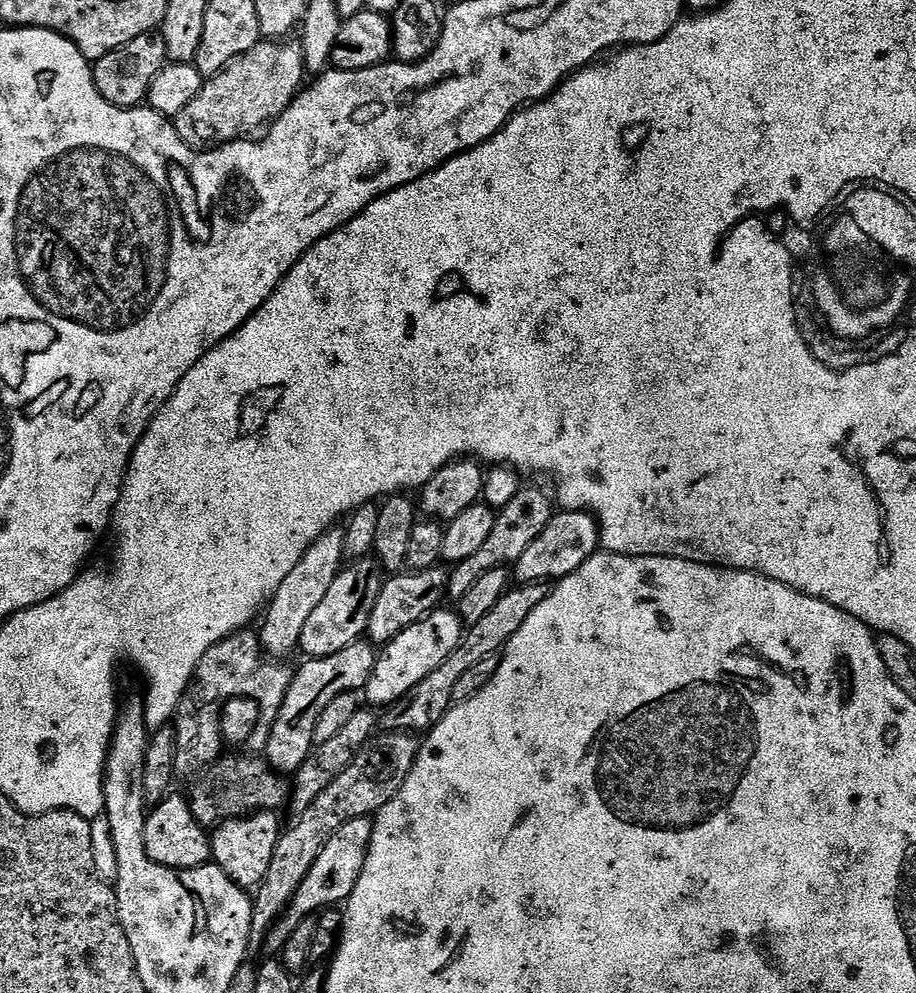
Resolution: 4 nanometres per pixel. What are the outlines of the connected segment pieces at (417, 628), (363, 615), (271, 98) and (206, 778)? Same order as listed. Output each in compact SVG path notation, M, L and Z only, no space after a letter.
M441 606L435 612L428 613L379 649L374 670L362 689L363 699L369 705L397 704L406 693L414 690L414 686L418 686L418 682L422 682L422 678L426 678L426 674L434 674L434 670L438 670L438 666L442 666L442 662L454 654L466 635L466 625L455 611L447 612L446 608Z
M360 558L341 568L338 578L334 578L334 586L330 586L326 598L322 598L322 603L311 612L302 629L299 651L317 660L338 654L338 650L346 650L346 646L357 643L367 633L370 610L374 610L374 602L378 602L385 579L380 564L372 558Z
M262 42L217 76L205 79L194 102L174 117L179 143L211 150L232 140L251 137L256 134L252 132L275 122L292 105L306 77L303 47L288 43L292 42Z
M221 755L215 764L208 765L206 771L199 777L200 785L190 795L194 818L202 825L215 826L233 816L251 816L253 812L261 810L280 810L290 800L290 784L276 769L268 765L267 759L256 756L228 756Z

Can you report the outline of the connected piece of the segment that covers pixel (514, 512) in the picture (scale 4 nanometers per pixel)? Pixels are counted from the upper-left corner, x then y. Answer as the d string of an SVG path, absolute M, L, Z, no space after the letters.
M524 486L518 494L514 494L514 498L510 498L510 502L506 502L504 508L496 512L494 530L490 530L490 538L486 538L485 544L475 554L470 554L470 558L466 558L448 572L446 596L449 601L452 599L452 602L459 602L466 590L470 590L470 586L474 586L474 582L478 582L478 578L486 574L486 570L512 566L518 558L522 558L522 553L529 548L530 542L534 542L534 538L538 538L542 530L546 530L553 518L554 500L549 493L548 496L540 488Z

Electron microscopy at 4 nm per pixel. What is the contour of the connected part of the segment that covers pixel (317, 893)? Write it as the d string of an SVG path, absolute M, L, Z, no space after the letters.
M372 816L350 818L350 822L346 822L346 826L342 826L342 830L338 830L338 834L330 838L330 842L326 842L314 866L310 866L310 874L302 878L302 886L298 886L298 892L288 903L288 908L266 934L262 949L265 957L279 957L283 953L286 942L290 942L290 934L298 930L303 920L315 917L321 910L343 905L350 898L350 894L354 894L354 886L358 886L358 878L362 878L362 870L366 866L366 854L372 837L372 822Z

